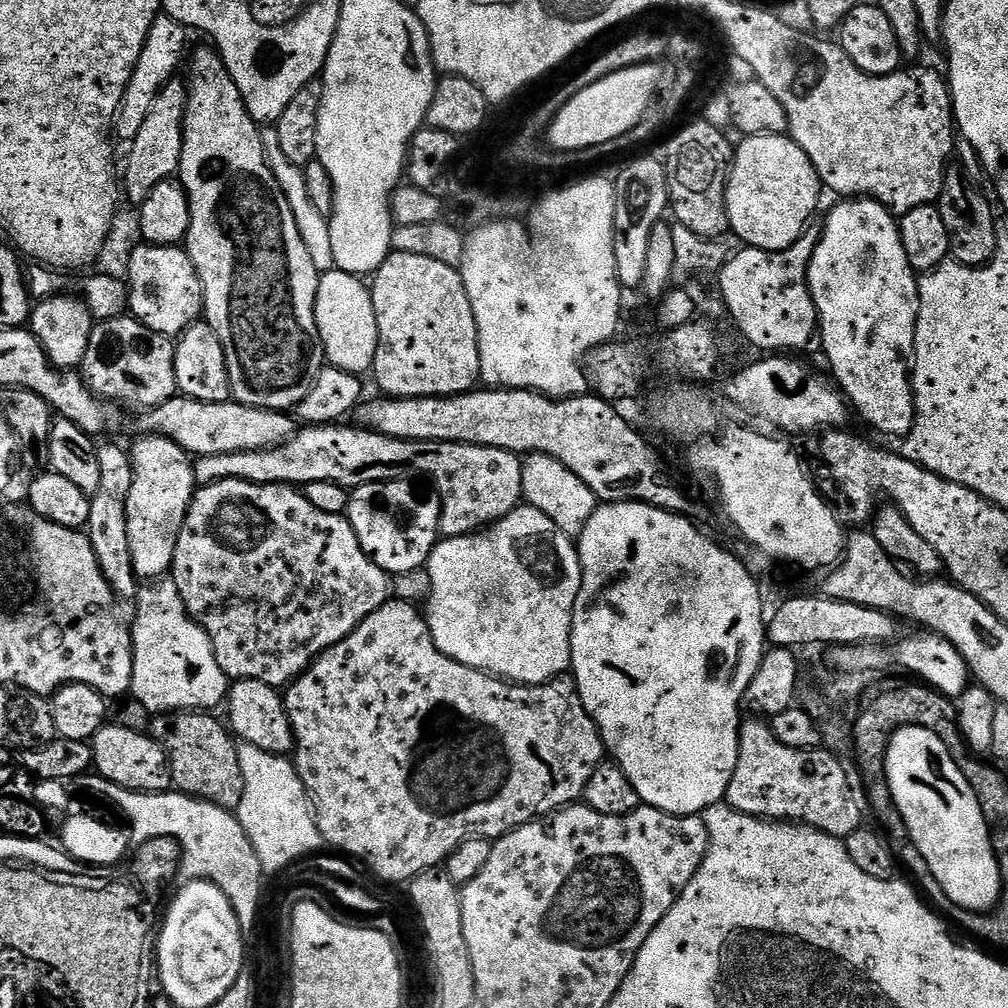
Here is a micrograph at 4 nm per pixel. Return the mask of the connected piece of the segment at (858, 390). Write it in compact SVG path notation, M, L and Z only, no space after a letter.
M848 198L833 210L824 220L824 232L820 235L818 246L810 258L808 267L808 293L812 301L816 303L818 313L818 336L822 341L822 352L828 355L828 364L836 375L835 383L839 391L850 401L851 407L860 411L860 416L872 428L885 432L888 436L903 438L914 426L916 417L916 404L912 400L912 381L910 379L910 361L916 350L916 323L920 313L920 285L917 273L913 272L910 262L906 258L906 250L902 246L900 226L897 217L889 212L883 204L877 204L875 200L867 198Z

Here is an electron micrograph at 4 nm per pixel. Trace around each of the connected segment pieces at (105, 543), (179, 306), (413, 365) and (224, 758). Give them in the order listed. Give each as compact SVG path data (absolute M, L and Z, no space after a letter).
M101 443L96 453L102 478L99 479L95 492L90 496L92 505L86 525L86 535L90 546L94 546L98 566L106 582L110 582L112 591L121 601L132 602L135 601L138 591L138 577L130 554L130 538L126 534L126 498L130 494L132 485L132 457L116 444Z
M147 242L141 245L141 248L133 250L132 257L128 260L126 283L131 315L135 316L138 322L150 326L150 330L158 330L158 334L179 337L181 332L185 332L201 319L204 310L204 287L198 278L194 262L180 246L153 246Z
M393 251L371 277L370 291L378 322L378 350L371 375L376 376L376 384L385 397L457 396L477 387L480 380L478 330L466 286L457 269L446 266L446 262L434 262L434 258L422 258L422 254Z
M188 711L162 712L151 717L150 735L164 748L175 791L208 800L219 808L234 810L242 802L244 789L237 741L233 733L214 717Z

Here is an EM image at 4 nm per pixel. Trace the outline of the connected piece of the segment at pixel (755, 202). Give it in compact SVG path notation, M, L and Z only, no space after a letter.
M787 134L782 136L750 136L741 139L741 141L741 144L738 144L738 147L735 149L730 165L730 171L724 185L724 197L726 198L726 210L728 211L728 226L730 232L740 238L742 244L749 248L761 248L767 252L786 250L794 243L794 241L796 241L796 239L798 239L798 237L800 237L802 230L806 226L806 222L817 215L816 207L820 204L820 192L822 193L822 185L818 178L818 174L810 162L810 158L806 158L802 146L798 146L794 143L792 137Z

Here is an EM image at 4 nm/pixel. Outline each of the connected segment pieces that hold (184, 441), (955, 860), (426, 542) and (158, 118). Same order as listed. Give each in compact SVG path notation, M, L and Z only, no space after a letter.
M179 394L165 404L141 411L139 416L140 421L136 424L137 433L170 438L178 447L196 458L274 448L298 431L297 421L288 412L271 412L269 408L247 408L231 399L221 404L202 402Z
M911 724L908 728L897 728L888 742L888 752L884 756L884 769L888 775L888 789L892 791L892 803L902 814L908 827L911 847L917 848L926 858L926 866L934 874L938 886L946 894L949 904L956 904L968 914L987 914L1000 901L1002 878L996 852L992 848L992 834L982 814L980 799L972 784L966 778L964 769L956 763L952 752L928 728Z
M415 479L379 480L351 489L346 518L366 553L389 574L413 572L427 565L440 535L440 495L431 486L423 488Z
M180 78L169 80L166 86L154 98L154 106L150 106L150 114L146 114L146 122L142 122L142 130L130 142L132 148L128 152L128 169L122 172L122 188L136 206L144 203L150 190L158 186L158 182L171 180L180 171L180 151L184 141L184 111L188 105L188 90L185 81Z

